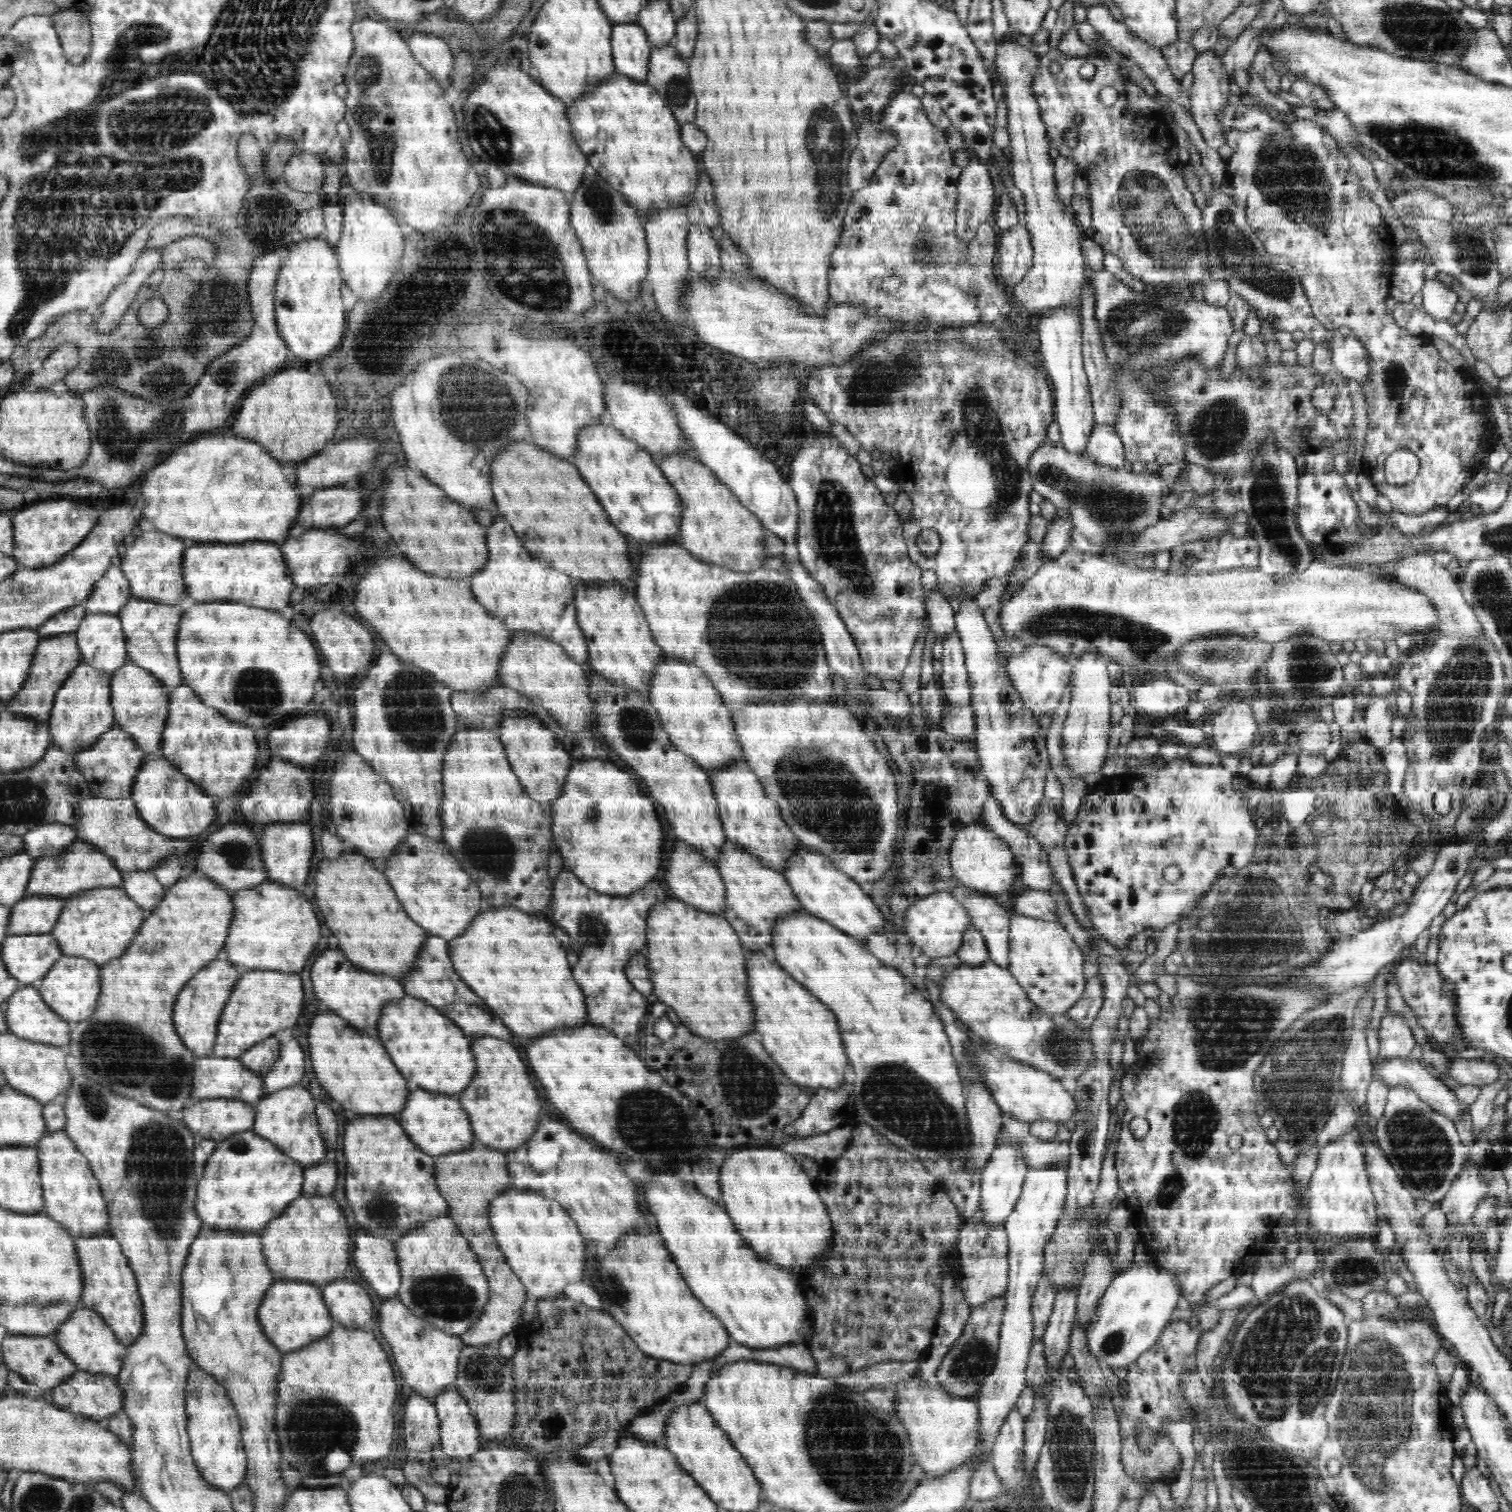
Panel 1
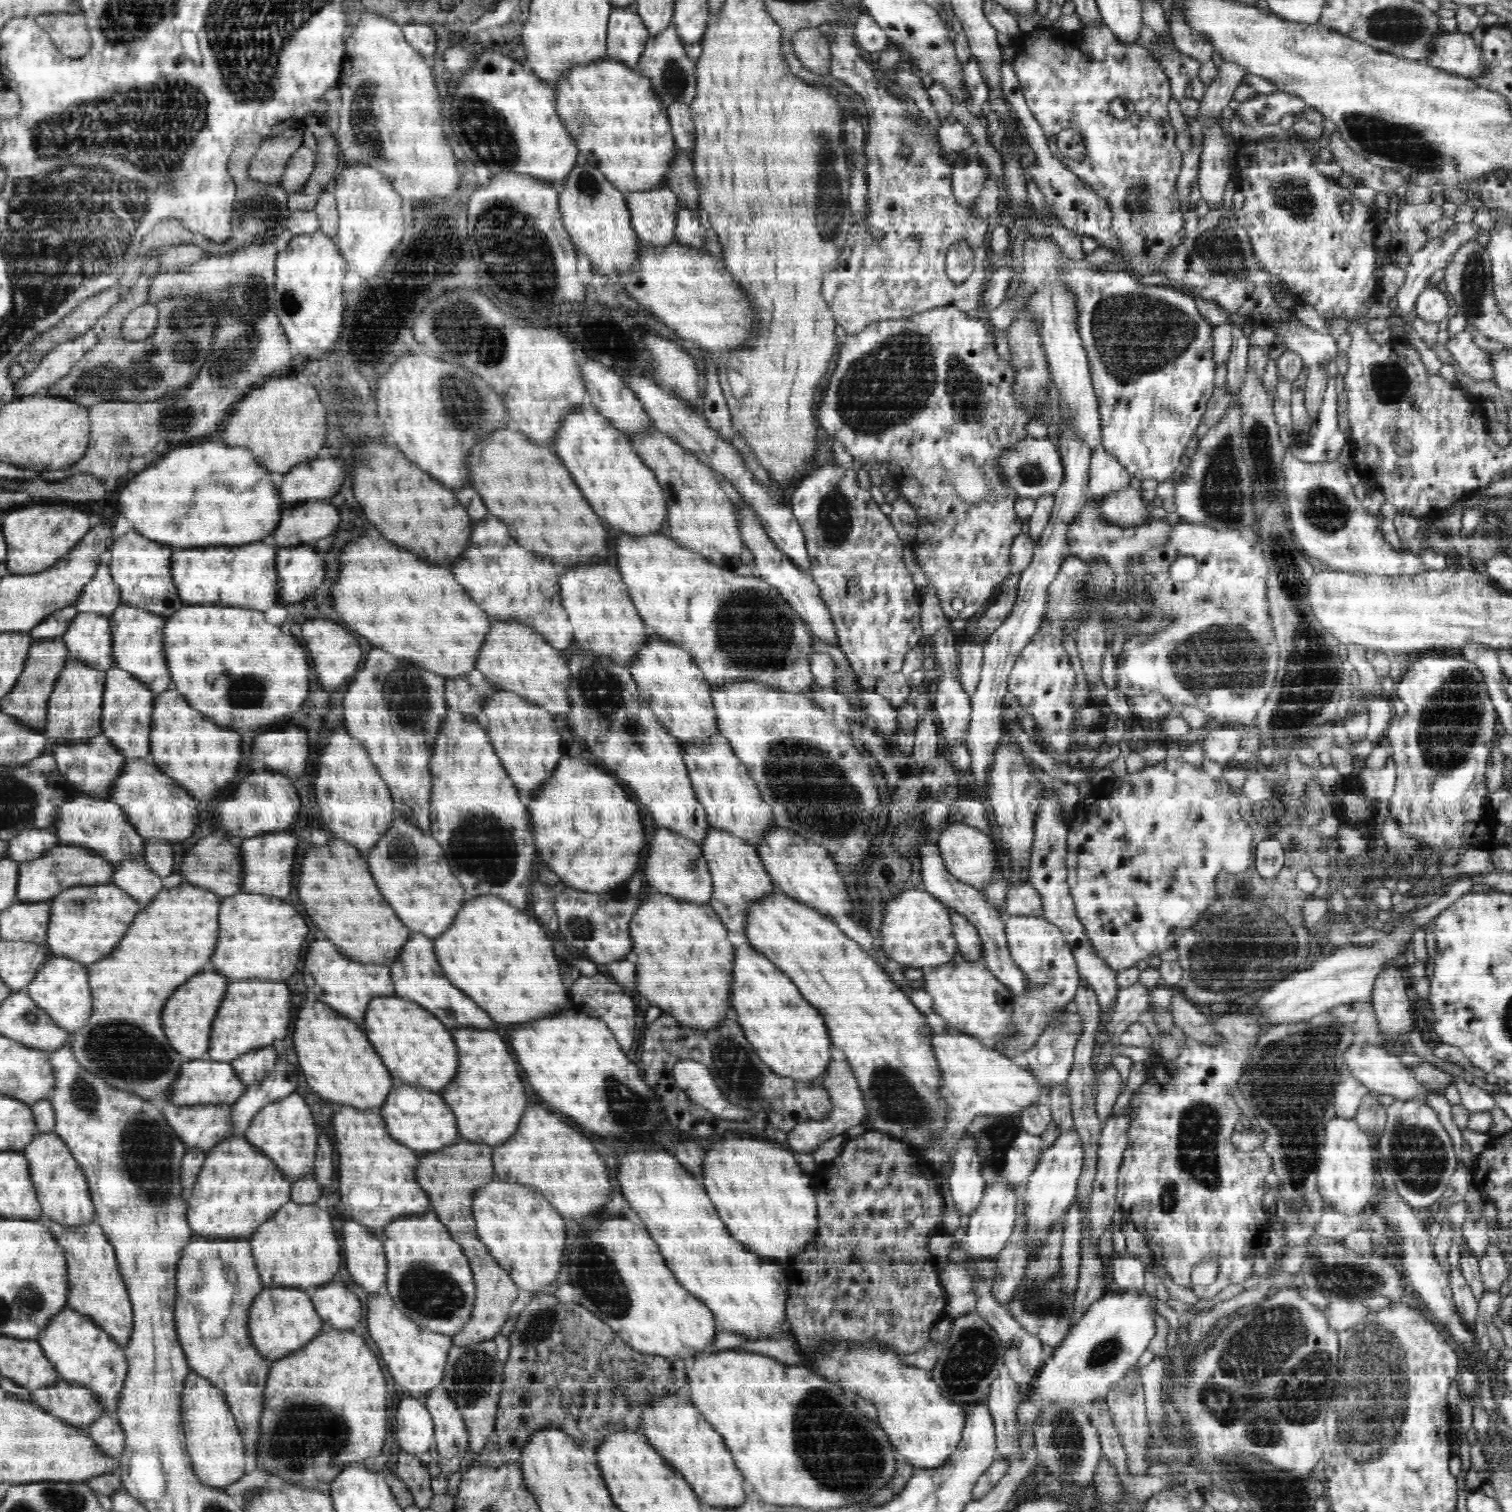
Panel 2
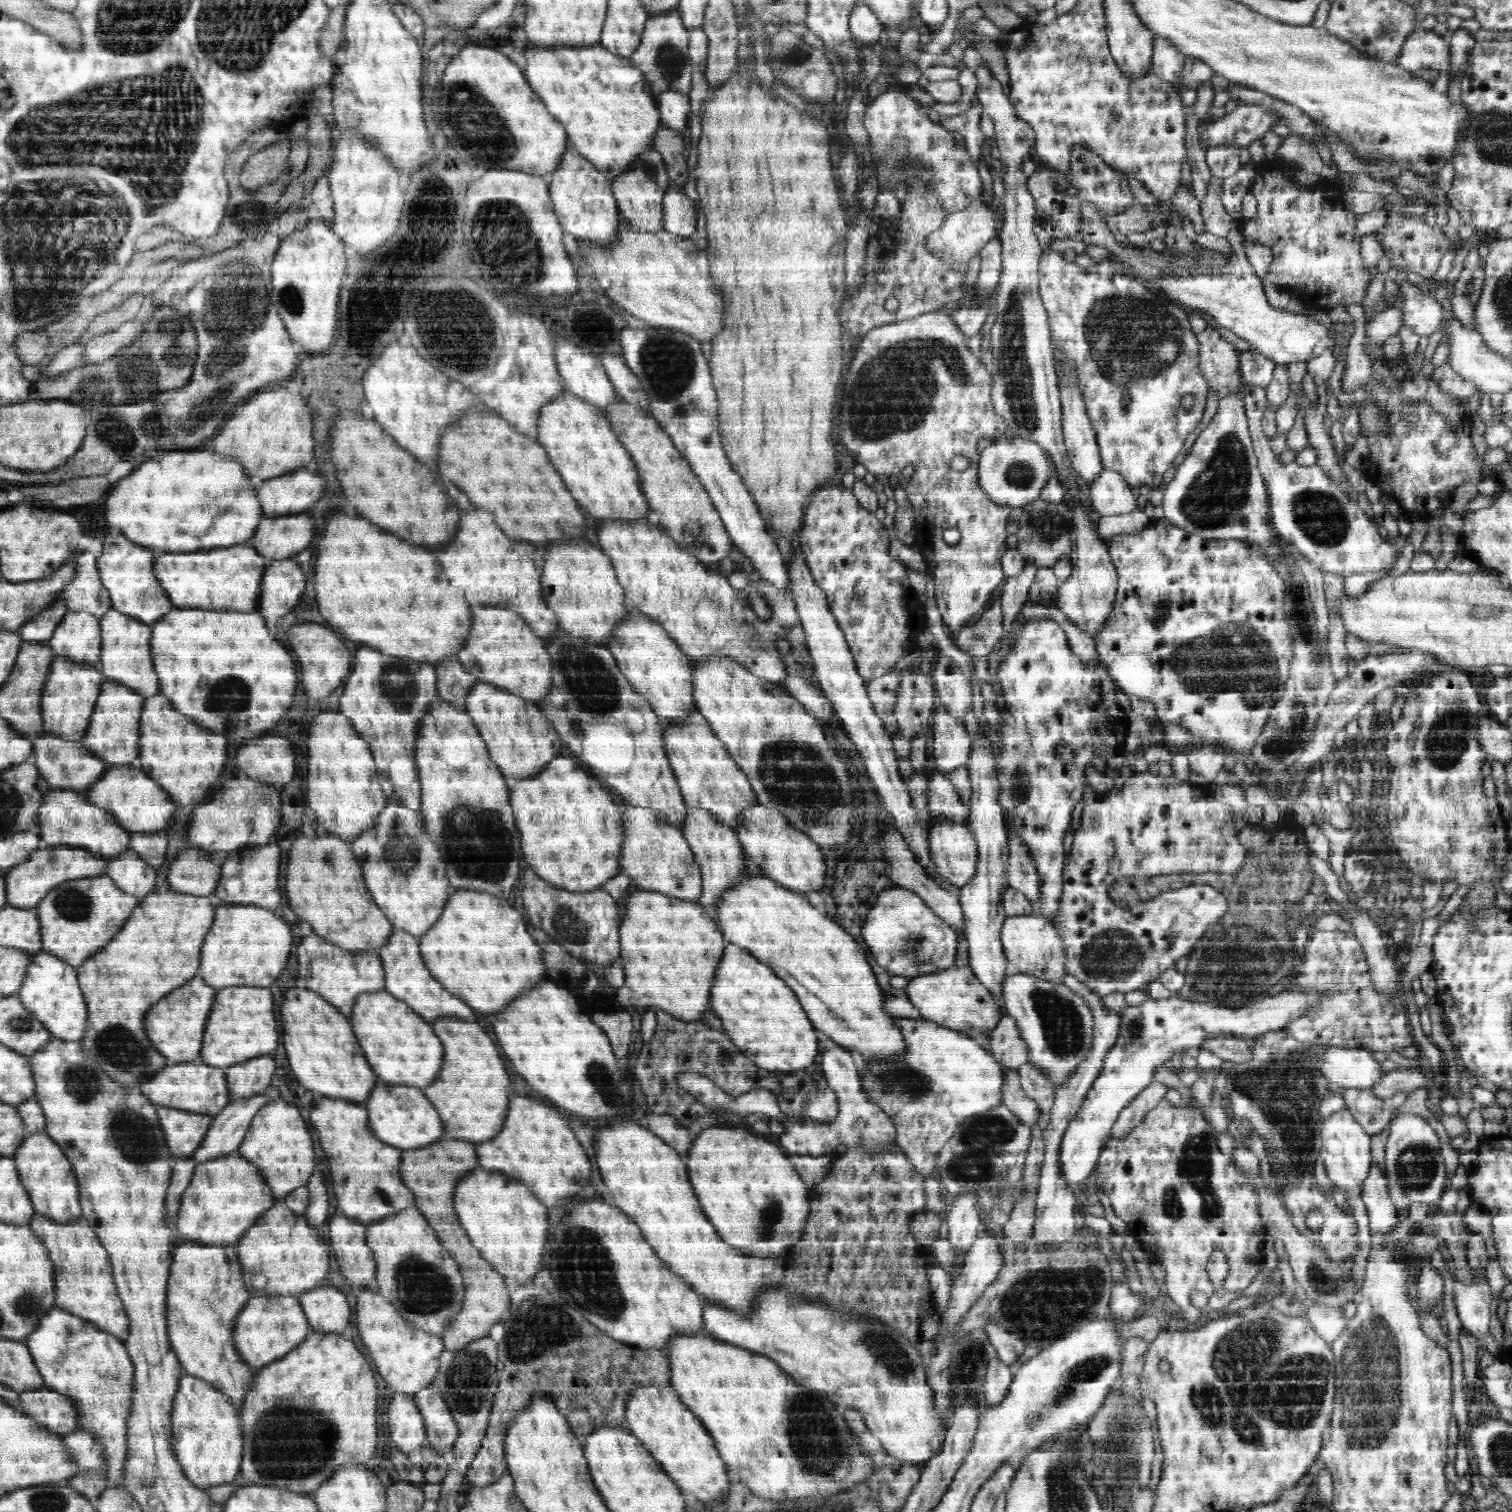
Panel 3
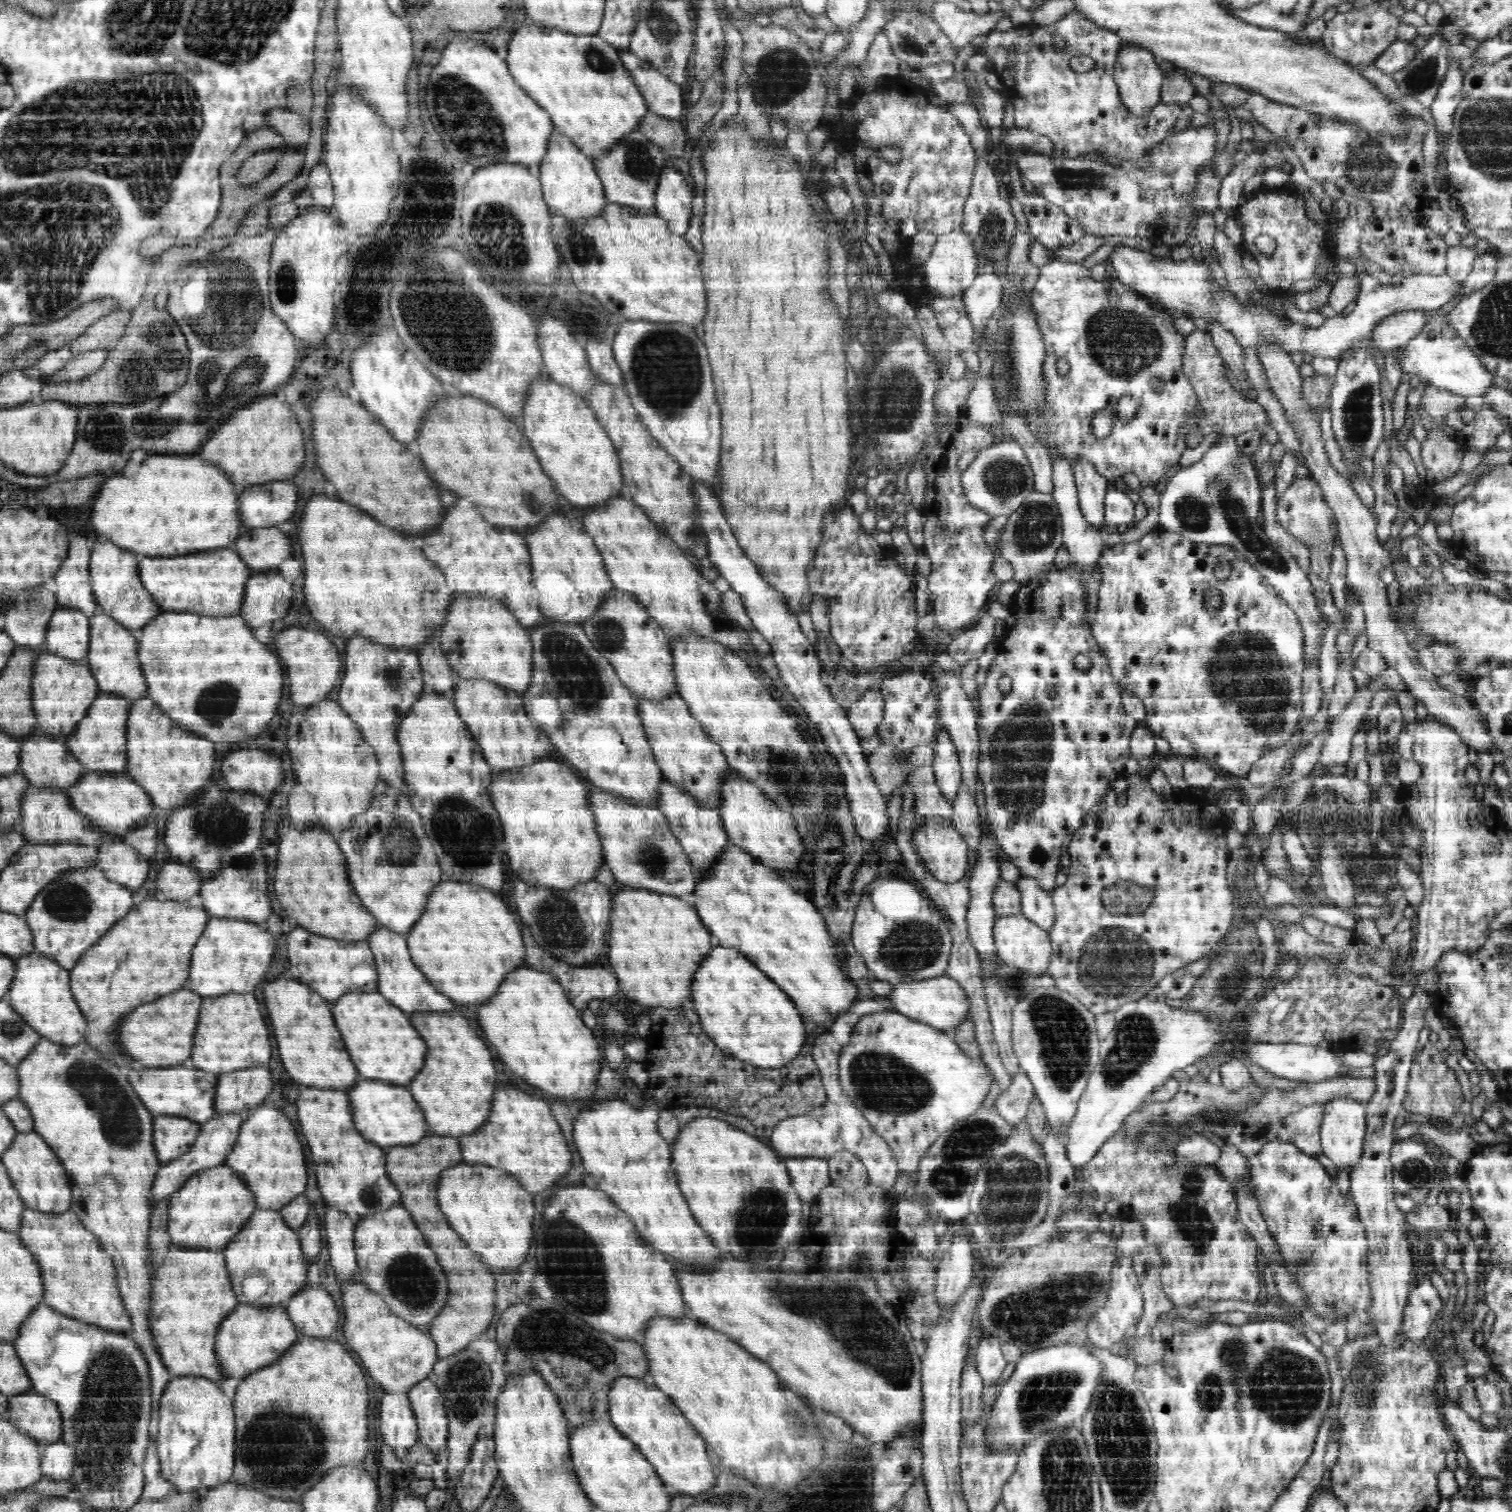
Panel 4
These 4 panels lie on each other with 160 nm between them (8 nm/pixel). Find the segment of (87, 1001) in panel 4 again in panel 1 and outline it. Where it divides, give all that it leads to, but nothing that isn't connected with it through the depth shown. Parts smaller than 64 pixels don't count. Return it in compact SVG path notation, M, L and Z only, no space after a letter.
M192 874L168 887L162 902L146 918L146 924L139 928L124 954L110 964L100 966L102 986L96 1010L89 1019L73 1024L67 1046L66 1067L71 1078L88 1077L103 1088L168 1114L179 1113L192 1103L194 1056L174 1032L174 1000L194 972L202 970L210 960L222 956L233 914L232 892L208 876Z

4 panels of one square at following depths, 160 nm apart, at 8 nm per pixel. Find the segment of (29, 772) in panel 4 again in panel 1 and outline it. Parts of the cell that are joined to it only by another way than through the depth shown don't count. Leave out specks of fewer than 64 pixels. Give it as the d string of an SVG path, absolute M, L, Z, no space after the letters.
M115 724L108 732L101 736L93 747L73 755L73 763L77 765L89 784L94 796L107 799L131 798L132 787L137 774L144 764L145 750L134 742L129 732Z

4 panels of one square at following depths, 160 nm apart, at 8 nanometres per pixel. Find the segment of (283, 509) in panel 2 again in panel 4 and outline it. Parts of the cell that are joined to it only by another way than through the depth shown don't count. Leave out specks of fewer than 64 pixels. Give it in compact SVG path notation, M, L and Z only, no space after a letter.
M242 526L232 546L253 572L272 571L290 558L292 540L288 530L280 532L276 526L250 528Z

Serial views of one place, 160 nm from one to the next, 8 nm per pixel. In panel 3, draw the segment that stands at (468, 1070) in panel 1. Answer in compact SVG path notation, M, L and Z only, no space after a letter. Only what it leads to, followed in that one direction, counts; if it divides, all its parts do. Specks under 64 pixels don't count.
M388 991L358 995L346 1017L358 1036L358 1044L370 1060L370 1068L378 1072L378 1078L390 1084L406 1084L426 1088L438 1078L442 1066L442 1044L432 1034L432 1028L410 1008Z

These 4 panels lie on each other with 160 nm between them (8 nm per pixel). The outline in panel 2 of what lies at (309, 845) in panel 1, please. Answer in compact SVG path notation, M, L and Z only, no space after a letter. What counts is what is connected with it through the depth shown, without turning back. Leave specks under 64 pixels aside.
M290 830L263 833L260 836L239 841L245 871L240 891L288 898L292 890L292 868L296 860L294 856L296 856L298 842Z

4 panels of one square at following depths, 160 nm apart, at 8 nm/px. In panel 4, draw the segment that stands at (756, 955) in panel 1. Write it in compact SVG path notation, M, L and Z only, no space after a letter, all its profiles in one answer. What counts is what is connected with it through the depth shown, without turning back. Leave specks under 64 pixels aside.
M716 946L706 960L702 960L702 968L698 968L698 976L694 976L694 1000L702 1028L713 1039L717 1048L726 1050L728 1056L744 1060L755 1067L784 1067L798 1056L800 1048L806 1042L807 1033L800 1014L796 1012L796 1004L757 965L742 956L737 949Z

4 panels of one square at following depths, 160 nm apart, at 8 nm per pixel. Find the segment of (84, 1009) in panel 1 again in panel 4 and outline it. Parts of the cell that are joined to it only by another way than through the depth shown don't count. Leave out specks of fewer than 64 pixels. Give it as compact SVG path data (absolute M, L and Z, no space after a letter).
M36 952L18 957L16 962L14 980L5 996L13 1005L13 1009L38 1034L56 1044L72 1046L86 1043L86 1020L68 984L70 971Z

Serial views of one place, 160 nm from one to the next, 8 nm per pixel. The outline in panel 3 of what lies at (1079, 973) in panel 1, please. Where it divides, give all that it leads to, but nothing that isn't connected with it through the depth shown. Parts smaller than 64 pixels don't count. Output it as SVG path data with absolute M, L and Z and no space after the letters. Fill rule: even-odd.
M1032 912L1029 915L1006 917L1001 928L1000 936L1003 951L1011 970L1018 973L1031 974L1036 978L1047 980L1054 984L1062 983L1061 978L1068 974L1066 960L1069 958L1066 956L1061 935L1057 932L1053 923L1044 915ZM1004 1014L1004 1017L1000 1018L999 1023L990 1034L988 1044L990 1052L1008 1069L1016 1070L1027 1063L1028 1044L1022 1040L1021 1032L1009 1014Z

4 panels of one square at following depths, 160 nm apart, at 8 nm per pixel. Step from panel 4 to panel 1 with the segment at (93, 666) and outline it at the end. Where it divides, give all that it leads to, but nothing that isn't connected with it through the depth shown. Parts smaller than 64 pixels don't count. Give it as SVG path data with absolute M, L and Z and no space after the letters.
M131 599L116 614L121 620L122 630L126 639L128 660L152 672L158 681L164 682L166 689L174 689L184 684L180 664L177 657L178 623L188 606L162 604L160 601Z

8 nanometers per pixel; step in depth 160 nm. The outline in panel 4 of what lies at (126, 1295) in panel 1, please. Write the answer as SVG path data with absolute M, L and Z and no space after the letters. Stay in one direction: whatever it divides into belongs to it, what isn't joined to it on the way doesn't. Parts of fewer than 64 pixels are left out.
M26 1207L17 1231L21 1243L36 1256L45 1285L42 1303L86 1324L131 1335L132 1321L118 1288L118 1275L98 1237L86 1230L71 1210L60 1214L43 1213Z

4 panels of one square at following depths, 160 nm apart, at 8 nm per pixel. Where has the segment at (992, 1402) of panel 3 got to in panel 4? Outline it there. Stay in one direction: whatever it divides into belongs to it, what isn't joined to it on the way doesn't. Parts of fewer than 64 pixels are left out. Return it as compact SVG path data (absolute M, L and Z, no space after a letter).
M983 1333L978 1347L972 1352L972 1357L984 1386L994 1388L1008 1364L1002 1352L1002 1341L994 1335Z

